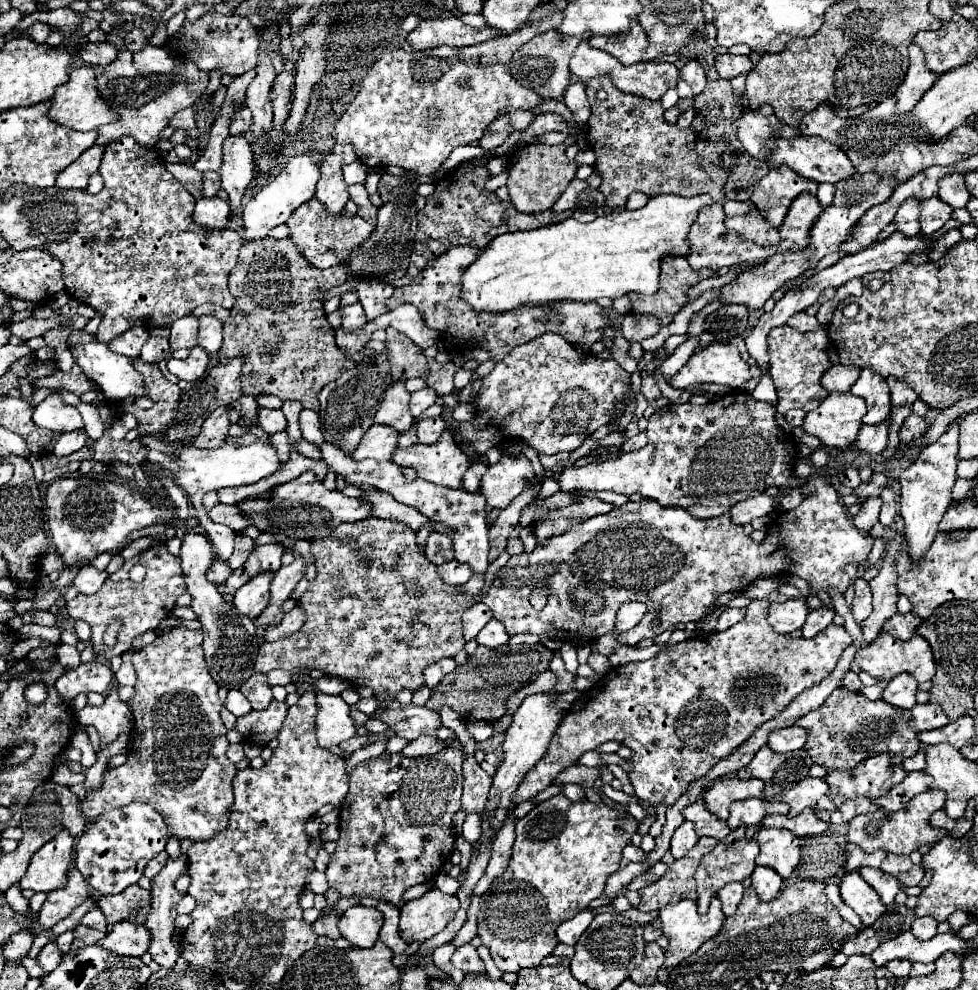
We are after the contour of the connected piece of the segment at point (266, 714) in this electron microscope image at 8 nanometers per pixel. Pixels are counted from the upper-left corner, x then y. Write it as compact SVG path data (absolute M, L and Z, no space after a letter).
M273 701L265 711L251 711L245 717L237 719L237 731L245 743L265 747L271 739L277 737L283 719L287 715L287 705Z

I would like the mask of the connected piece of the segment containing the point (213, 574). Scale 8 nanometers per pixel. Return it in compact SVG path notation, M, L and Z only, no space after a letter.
M213 559L213 563L209 565L209 581L215 585L221 585L225 579L221 579L219 575L231 575L231 567L227 561Z

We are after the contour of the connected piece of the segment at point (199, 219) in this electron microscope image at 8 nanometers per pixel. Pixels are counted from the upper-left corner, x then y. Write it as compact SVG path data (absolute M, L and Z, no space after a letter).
M203 197L195 203L195 223L211 229L223 229L229 225L229 201L221 197Z

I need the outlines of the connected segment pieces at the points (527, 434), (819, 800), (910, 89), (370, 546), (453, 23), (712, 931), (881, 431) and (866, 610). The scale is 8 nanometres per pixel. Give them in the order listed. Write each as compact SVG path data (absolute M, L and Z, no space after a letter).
M545 333L515 347L503 361L495 363L493 371L481 379L475 401L477 417L471 423L455 423L455 433L467 439L477 453L504 443L505 436L523 439L545 455L572 452L595 429L611 421L615 411L611 385L615 379L629 379L629 373L617 361L577 353L563 337Z
M805 777L803 781L799 781L797 785L793 785L787 793L775 795L773 801L783 801L787 803L789 809L789 817L795 817L799 811L811 807L811 809L827 809L833 811L835 805L827 799L827 783L823 779L813 779L813 777Z
M909 45L909 71L901 87L897 89L897 113L911 111L919 99L933 87L933 83L939 79L939 73L931 71L925 65L925 53L919 45Z
M369 517L367 521L357 521L357 523L343 523L335 529L335 533L331 537L319 539L319 541L311 541L311 553L315 557L315 567L317 567L317 577L313 581L309 581L309 589L303 593L301 607L305 609L307 615L307 623L293 635L285 637L285 639L277 639L277 641L265 641L259 649L257 655L257 663L255 663L255 671L259 673L269 673L273 669L297 669L297 667L309 667L309 669L319 669L329 677L341 677L345 679L349 685L353 687L361 687L361 685L369 685L375 689L375 695L379 693L399 693L401 689L419 689L425 683L423 677L423 669L443 657L453 657L457 651L463 649L465 639L463 639L463 627L461 627L461 617L463 613L475 603L471 595L465 595L461 591L461 587L451 587L445 585L441 581L441 577L437 575L437 567L427 561L427 557L419 551L415 533L407 527L407 525L399 525L397 521L383 521L377 517Z
M439 17L439 19L423 19L417 29L413 29L407 35L407 43L417 49L435 49L441 45L449 45L449 47L465 47L465 45L477 45L477 43L485 43L487 39L499 37L505 33L499 33L497 29L485 25L483 29L471 27L467 23L463 23L459 17Z
M713 897L711 905L709 905L709 911L705 915L697 913L697 903L685 899L685 901L679 901L675 905L663 907L661 915L659 915L659 921L663 923L663 935L669 939L669 947L667 947L667 953L665 953L663 969L671 969L671 967L679 965L683 959L687 959L691 953L695 953L705 941L709 941L711 937L715 937L719 933L725 917L723 917L719 899Z
M887 421L887 425L873 425L873 427L863 425L851 447L855 447L857 451L863 451L863 453L871 453L871 455L881 453L887 447L887 429L889 429L889 421Z
M857 579L853 587L855 587L855 597L851 603L851 611L855 621L861 623L871 615L871 589L869 589L869 583L863 579Z

